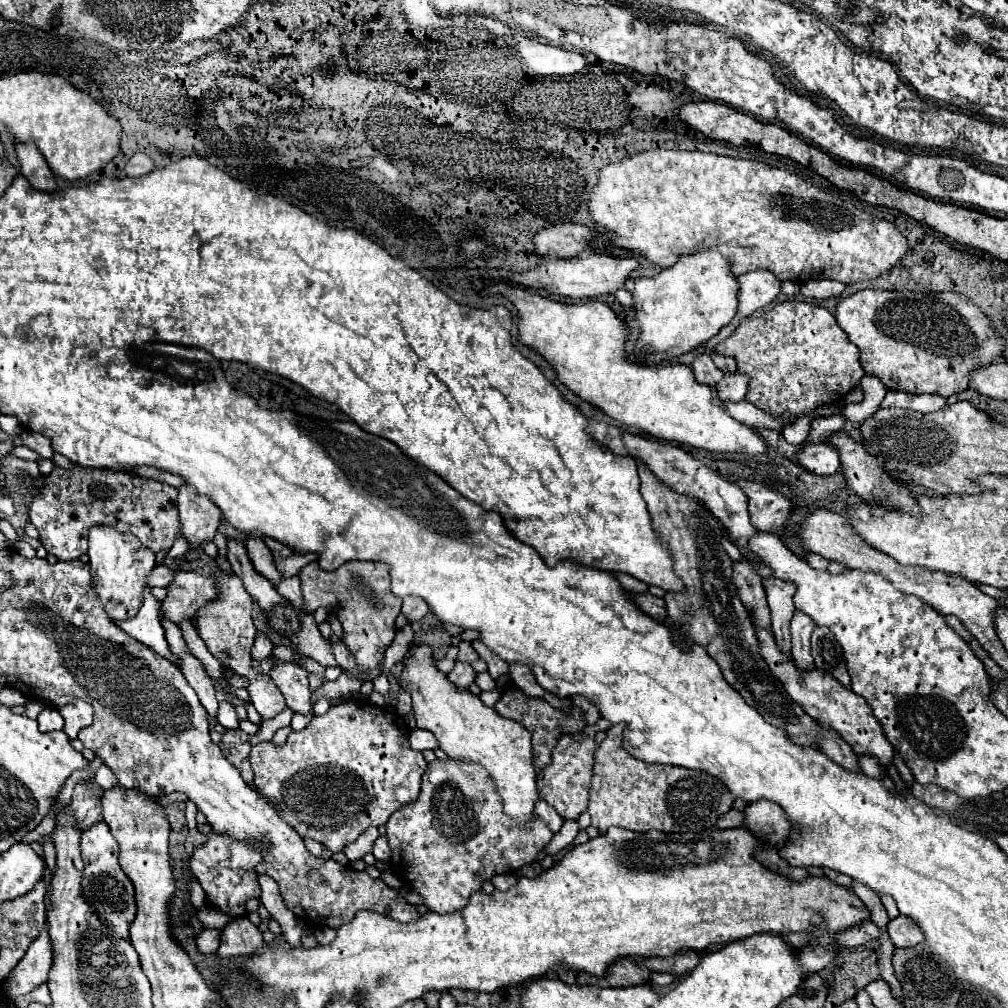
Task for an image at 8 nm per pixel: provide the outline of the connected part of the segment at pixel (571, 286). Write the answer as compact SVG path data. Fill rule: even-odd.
M589 254L589 256L579 256L575 260L543 260L537 268L515 274L507 270L489 270L483 272L485 278L511 278L527 288L533 290L545 290L549 294L559 294L565 298L597 298L601 294L613 294L619 288L625 288L625 282L629 280L631 272L637 270L639 264L633 258L611 258L611 256L601 256L601 254Z

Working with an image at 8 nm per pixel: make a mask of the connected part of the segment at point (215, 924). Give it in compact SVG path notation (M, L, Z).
M201 908L197 912L197 918L203 922L205 928L225 928L225 924L231 920L227 914L219 912L219 910L213 910L213 908Z

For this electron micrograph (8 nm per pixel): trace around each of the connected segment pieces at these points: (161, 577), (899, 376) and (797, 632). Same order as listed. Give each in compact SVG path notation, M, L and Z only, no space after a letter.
M157 564L153 570L151 570L151 574L147 576L147 586L149 588L153 588L153 586L161 586L161 588L167 588L169 584L171 584L171 580L173 580L173 568L167 568L167 566L163 566L163 564Z
M861 290L843 298L835 308L837 324L861 350L861 366L877 376L889 390L911 394L953 396L969 388L969 376L981 366L991 364L1005 350L1005 338L993 328L991 320L969 298L957 292L887 292Z
M797 610L793 620L791 620L791 644L793 644L793 658L795 658L795 664L799 668L811 668L813 666L813 658L811 658L811 644L809 644L809 638L811 638L811 632L813 632L815 624L811 622L809 616L805 616L805 612Z

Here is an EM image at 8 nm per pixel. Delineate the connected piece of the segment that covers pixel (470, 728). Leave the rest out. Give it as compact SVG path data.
M425 644L409 648L409 656L403 658L403 670L397 680L403 692L411 694L413 698L413 716L417 720L417 728L433 732L439 748L445 750L449 758L477 762L481 754L481 758L485 758L481 766L485 766L493 776L497 792L505 802L505 814L509 814L515 822L527 822L531 816L535 816L533 806L539 798L539 790L537 772L533 770L531 762L531 734L525 730L525 726L499 716L493 708L485 706L479 696L471 694L469 690L459 690L455 684L451 684L447 674L437 670L433 652Z

